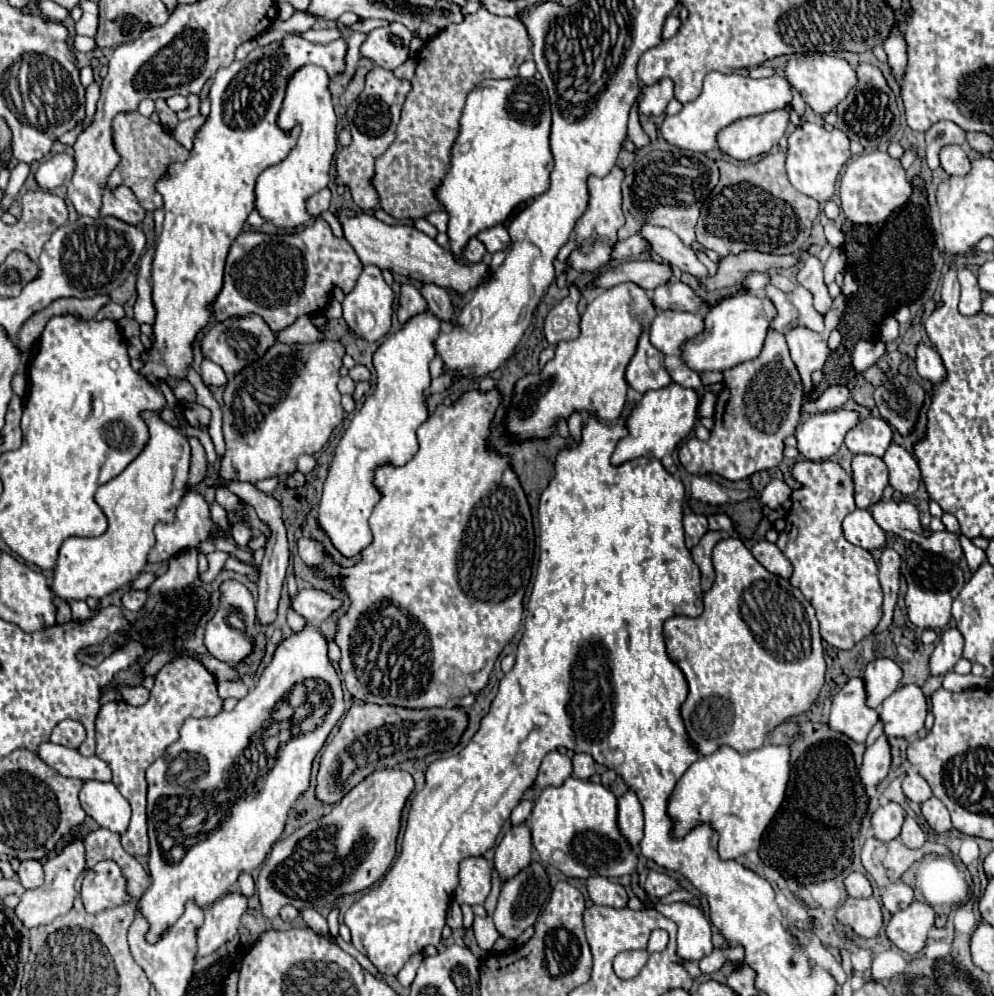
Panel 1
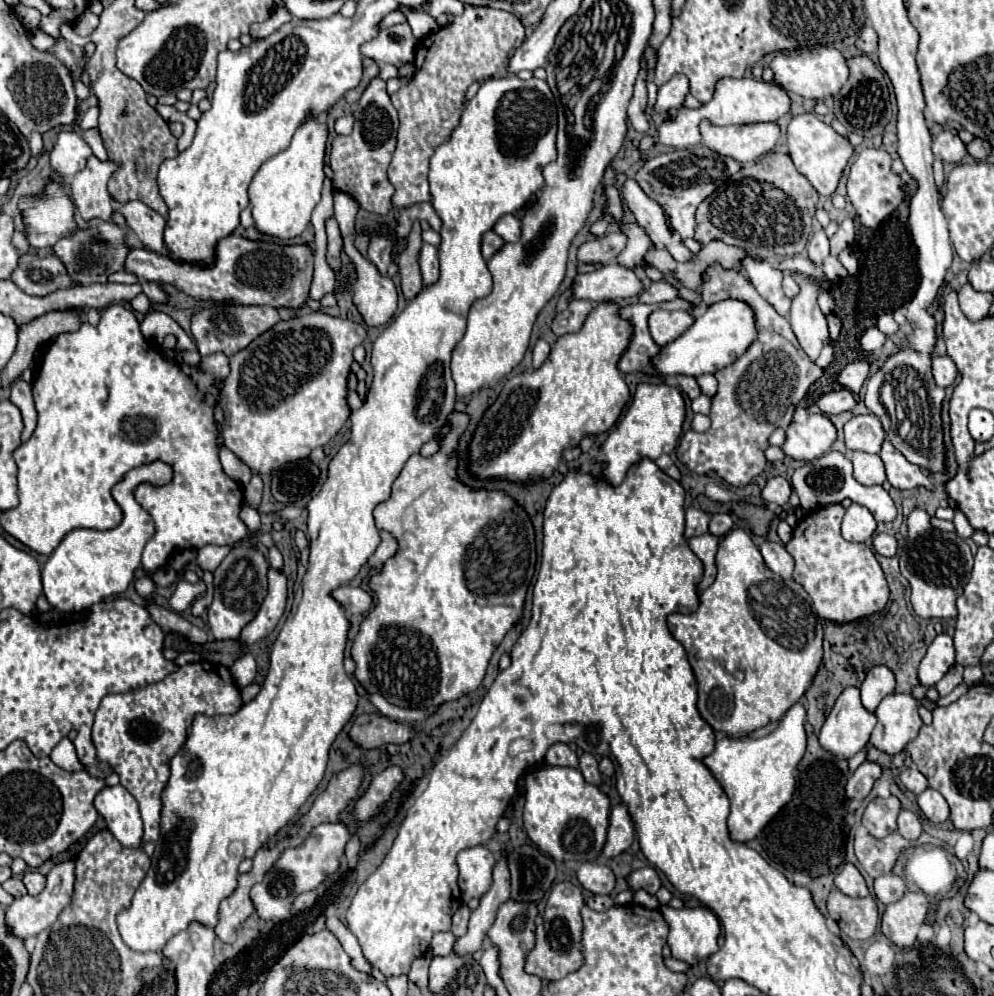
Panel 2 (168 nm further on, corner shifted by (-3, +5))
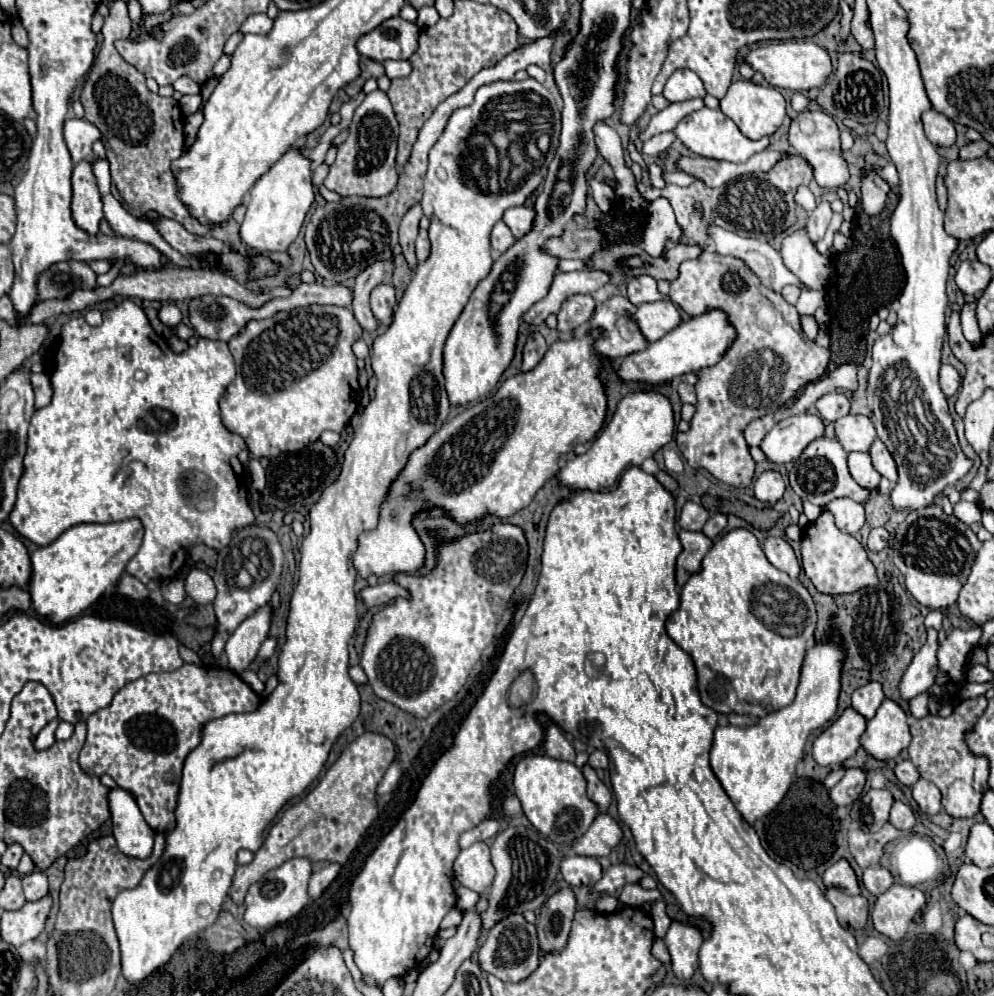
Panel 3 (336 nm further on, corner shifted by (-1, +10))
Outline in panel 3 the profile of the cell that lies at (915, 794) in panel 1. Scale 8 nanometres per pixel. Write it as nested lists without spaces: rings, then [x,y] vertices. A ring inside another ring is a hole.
[[[898,761],[898,765],[894,767],[894,775],[902,785],[910,785],[910,787],[920,779],[920,773],[912,765],[912,761]]]

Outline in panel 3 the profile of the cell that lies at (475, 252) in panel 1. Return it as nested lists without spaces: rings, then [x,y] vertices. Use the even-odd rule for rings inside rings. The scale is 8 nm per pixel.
[[[498,221],[492,229],[490,241],[492,241],[492,249],[496,249],[498,253],[504,253],[514,243],[514,235],[510,233],[510,229],[502,221]]]

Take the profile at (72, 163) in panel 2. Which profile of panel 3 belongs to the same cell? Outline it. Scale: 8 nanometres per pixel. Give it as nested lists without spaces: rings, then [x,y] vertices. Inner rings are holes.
[[[66,119],[64,121],[64,141],[72,155],[74,163],[92,157],[92,143],[100,139],[100,131],[84,119]]]

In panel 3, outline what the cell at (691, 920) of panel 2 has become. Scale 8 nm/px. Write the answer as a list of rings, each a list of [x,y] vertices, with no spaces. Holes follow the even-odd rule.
[[[672,921],[664,943],[672,955],[672,969],[678,979],[690,979],[698,963],[698,949],[702,945],[702,933],[698,927]]]

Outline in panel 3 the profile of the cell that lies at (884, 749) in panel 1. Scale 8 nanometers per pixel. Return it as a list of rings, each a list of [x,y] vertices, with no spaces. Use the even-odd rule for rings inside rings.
[[[846,769],[846,775],[840,779],[836,787],[830,789],[830,799],[836,805],[852,805],[866,783],[866,773],[862,769]]]

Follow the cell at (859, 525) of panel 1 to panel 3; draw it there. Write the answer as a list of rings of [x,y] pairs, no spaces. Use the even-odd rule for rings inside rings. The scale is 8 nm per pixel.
[[[834,499],[824,509],[828,509],[834,515],[836,527],[844,533],[856,533],[866,523],[864,505],[852,499]]]

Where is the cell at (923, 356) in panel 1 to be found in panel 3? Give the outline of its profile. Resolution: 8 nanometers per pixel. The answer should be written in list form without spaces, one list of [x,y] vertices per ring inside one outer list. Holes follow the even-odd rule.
[[[942,365],[940,367],[940,387],[942,387],[946,397],[952,397],[958,391],[960,383],[962,383],[962,379],[952,365]]]

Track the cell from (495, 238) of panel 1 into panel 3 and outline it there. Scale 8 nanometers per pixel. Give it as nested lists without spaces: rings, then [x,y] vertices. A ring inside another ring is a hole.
[[[512,207],[506,209],[502,221],[512,229],[512,235],[518,239],[522,235],[526,235],[532,229],[532,221],[534,221],[534,209],[532,207]]]

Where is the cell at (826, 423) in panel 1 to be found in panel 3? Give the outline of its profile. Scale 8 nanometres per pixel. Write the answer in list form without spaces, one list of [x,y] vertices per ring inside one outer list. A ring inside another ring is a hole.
[[[802,413],[799,415],[788,416],[784,419],[780,419],[776,423],[776,427],[764,437],[762,441],[762,451],[766,453],[766,457],[772,461],[772,463],[790,463],[794,459],[798,459],[802,455],[802,451],[816,439],[816,437],[822,437],[824,435],[824,423],[818,415],[812,415],[812,413]]]

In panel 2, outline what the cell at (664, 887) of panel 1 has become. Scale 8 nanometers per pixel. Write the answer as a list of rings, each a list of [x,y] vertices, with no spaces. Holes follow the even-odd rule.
[[[640,868],[630,872],[630,876],[626,878],[630,890],[646,890],[648,894],[656,894],[660,888],[660,878],[656,874],[654,868]]]

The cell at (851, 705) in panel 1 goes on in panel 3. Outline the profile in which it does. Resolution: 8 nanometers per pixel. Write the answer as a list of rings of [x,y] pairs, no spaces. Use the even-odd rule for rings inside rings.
[[[846,707],[844,713],[824,729],[812,743],[812,757],[818,765],[840,765],[860,749],[866,719],[856,709]]]

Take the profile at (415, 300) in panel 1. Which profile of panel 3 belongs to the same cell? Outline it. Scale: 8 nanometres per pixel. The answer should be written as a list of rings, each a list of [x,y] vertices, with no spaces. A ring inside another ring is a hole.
[[[414,205],[400,223],[400,245],[402,245],[402,255],[408,263],[410,269],[414,269],[418,265],[416,255],[414,255],[414,241],[418,237],[418,221],[422,217],[422,207]]]

